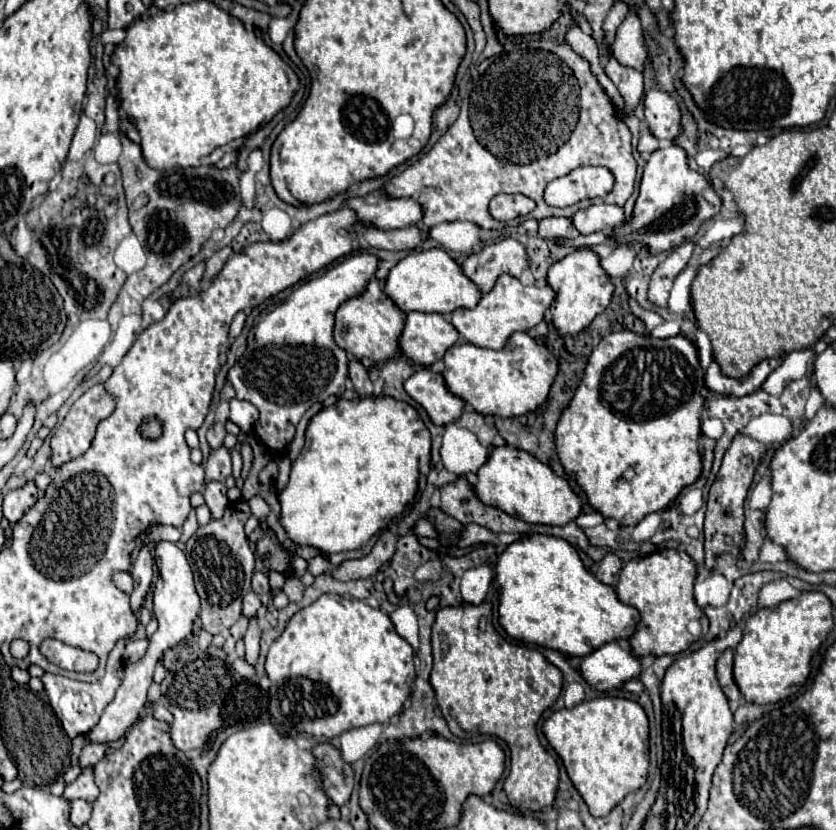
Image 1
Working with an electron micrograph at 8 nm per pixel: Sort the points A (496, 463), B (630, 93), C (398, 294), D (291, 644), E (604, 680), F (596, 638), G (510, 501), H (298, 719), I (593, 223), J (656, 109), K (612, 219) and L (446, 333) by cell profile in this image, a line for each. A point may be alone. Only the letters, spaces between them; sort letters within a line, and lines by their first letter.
A G
B
C
D H
E
F
I K
J
L

